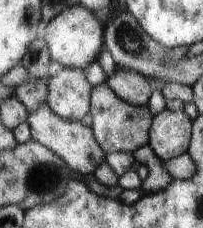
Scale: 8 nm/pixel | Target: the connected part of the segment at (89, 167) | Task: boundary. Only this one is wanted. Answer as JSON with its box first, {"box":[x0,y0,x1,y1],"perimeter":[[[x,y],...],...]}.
{"box":[27,103,106,177],"perimeter":[[[43,103],[35,113],[28,113],[27,122],[30,125],[32,140],[40,142],[42,146],[64,158],[69,169],[77,177],[93,174],[106,161],[106,153],[96,140],[91,126],[85,126],[81,121],[67,121],[61,118],[53,113],[47,103]]]}

